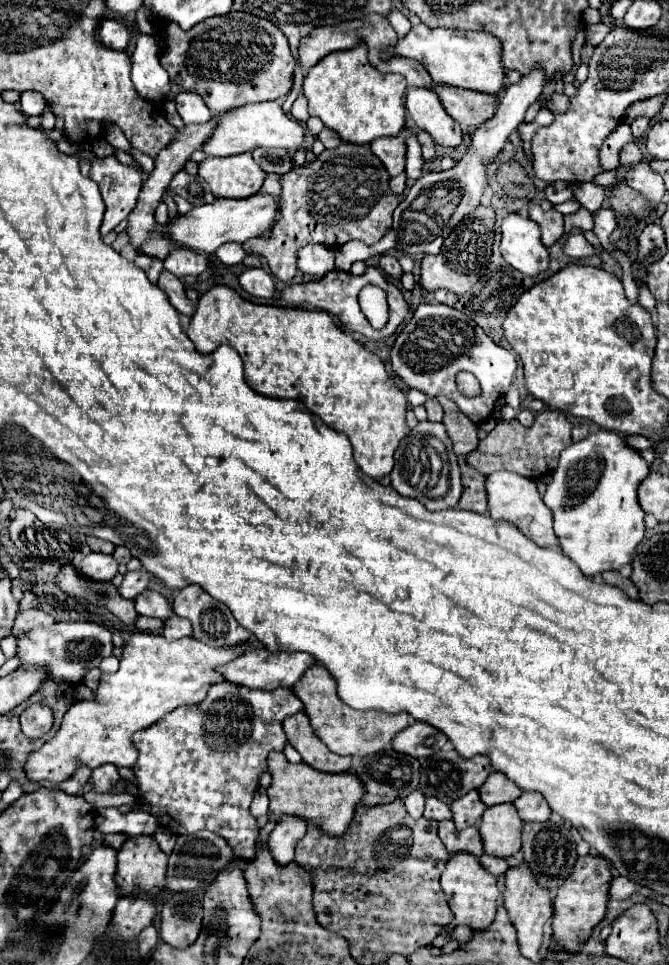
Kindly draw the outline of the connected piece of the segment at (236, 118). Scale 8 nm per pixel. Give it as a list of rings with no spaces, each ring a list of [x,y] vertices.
[[[277,100],[259,102],[259,104],[245,104],[241,108],[235,108],[231,112],[221,114],[219,126],[215,128],[215,134],[209,138],[209,142],[203,146],[207,156],[233,156],[241,152],[251,152],[259,146],[265,148],[285,148],[289,152],[297,152],[303,148],[305,142],[305,128],[287,116],[281,110],[281,104]]]

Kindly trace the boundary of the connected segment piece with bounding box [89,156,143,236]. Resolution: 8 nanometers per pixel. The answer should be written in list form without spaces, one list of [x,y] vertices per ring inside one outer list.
[[[109,156],[103,160],[95,158],[91,162],[89,178],[99,184],[103,202],[107,206],[101,224],[101,236],[107,236],[135,208],[143,186],[143,176],[133,166],[123,166],[115,156]]]

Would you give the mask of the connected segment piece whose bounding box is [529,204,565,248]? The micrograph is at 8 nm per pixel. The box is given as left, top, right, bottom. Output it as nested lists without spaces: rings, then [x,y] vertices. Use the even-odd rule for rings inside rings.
[[[529,204],[529,218],[541,226],[541,242],[547,248],[551,248],[565,234],[563,214],[559,214],[555,208],[543,212],[539,204]]]

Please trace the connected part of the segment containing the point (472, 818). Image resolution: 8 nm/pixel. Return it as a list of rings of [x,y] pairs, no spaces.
[[[471,790],[463,798],[455,800],[451,804],[451,810],[453,810],[455,826],[457,828],[467,828],[467,826],[475,826],[481,820],[481,816],[487,810],[487,806],[481,802],[477,790]]]

